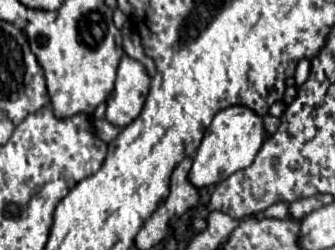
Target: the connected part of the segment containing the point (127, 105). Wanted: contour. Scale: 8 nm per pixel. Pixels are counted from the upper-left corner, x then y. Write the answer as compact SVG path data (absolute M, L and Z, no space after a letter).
M124 55L118 65L114 91L108 97L106 119L120 129L130 125L130 121L140 115L148 89L150 77L146 73L146 67L140 61Z

